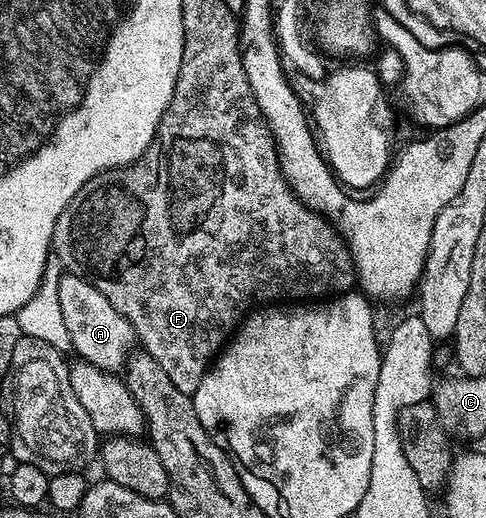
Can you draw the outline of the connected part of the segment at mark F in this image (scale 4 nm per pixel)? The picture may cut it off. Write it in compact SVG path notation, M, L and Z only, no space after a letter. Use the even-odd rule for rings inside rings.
M224 17L224 25L216 25L212 33L200 31L200 37L186 41L180 71L170 84L170 101L166 101L166 109L158 113L158 125L154 125L151 140L147 145L141 145L139 153L131 155L128 161L100 163L98 169L91 171L87 182L56 219L52 249L62 260L63 270L86 278L92 287L96 287L96 291L100 291L100 295L104 295L104 299L108 299L108 303L112 303L112 307L116 307L116 311L120 311L120 315L130 320L130 326L134 328L137 340L145 352L151 353L164 367L164 371L168 371L168 377L172 383L176 383L176 387L180 387L180 391L191 395L196 387L200 387L200 378L210 368L216 354L230 340L234 330L251 312L255 303L298 303L303 299L329 299L351 292L356 285L354 256L350 253L346 238L321 213L317 213L294 194L290 182L282 173L274 132L264 119L248 75L245 74L239 24L236 19L228 17Z

